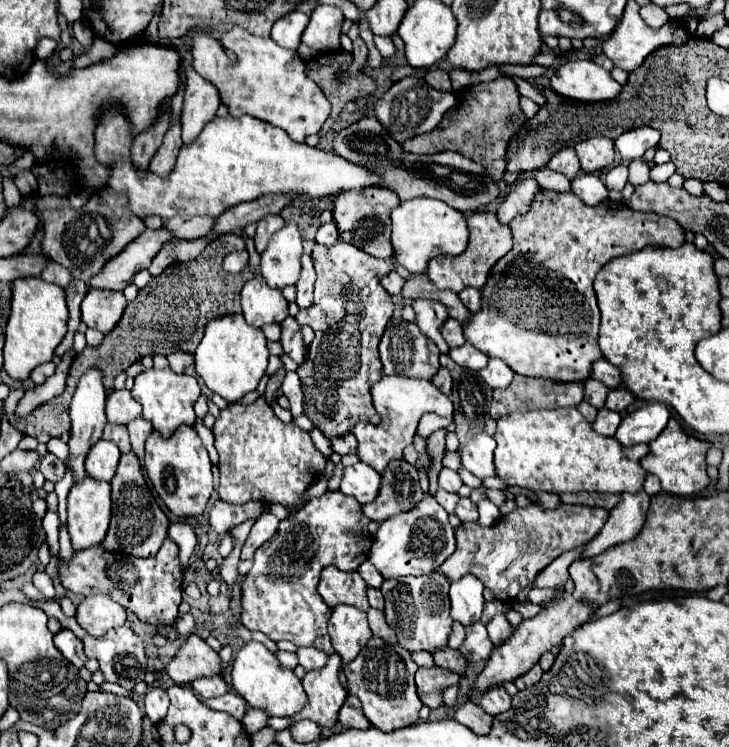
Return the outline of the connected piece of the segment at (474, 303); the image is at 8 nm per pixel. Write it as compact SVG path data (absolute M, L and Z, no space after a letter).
M466 287L464 291L458 293L460 301L468 307L468 311L476 313L480 309L480 289L474 289L474 287Z

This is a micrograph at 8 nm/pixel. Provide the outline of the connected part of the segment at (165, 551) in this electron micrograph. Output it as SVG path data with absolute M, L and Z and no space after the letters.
M164 539L160 551L154 557L148 559L140 559L140 557L132 557L128 559L128 555L120 555L114 551L104 551L102 545L94 545L88 547L84 551L76 551L72 555L72 559L64 561L58 557L58 577L64 589L72 591L72 593L80 593L80 595L90 595L90 593L106 593L110 595L114 601L118 601L124 609L132 611L134 615L138 615L142 621L150 623L150 625L172 625L178 617L178 605L182 601L182 565L178 561L178 545L172 539Z

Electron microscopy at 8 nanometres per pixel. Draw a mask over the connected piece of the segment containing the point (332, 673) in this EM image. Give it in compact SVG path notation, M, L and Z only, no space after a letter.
M332 653L328 655L328 663L320 671L306 671L302 685L308 695L308 703L294 715L292 721L310 719L320 727L332 727L336 723L338 711L348 695L338 679L340 669L342 659L338 653Z

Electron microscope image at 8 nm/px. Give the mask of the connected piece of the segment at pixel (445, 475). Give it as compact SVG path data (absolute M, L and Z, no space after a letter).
M444 467L444 469L440 471L440 475L438 475L438 485L440 485L442 489L450 491L450 493L456 493L456 491L462 487L462 479L460 479L460 475L458 475L456 471Z

